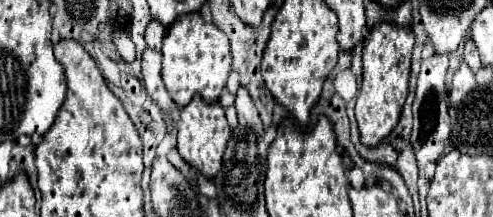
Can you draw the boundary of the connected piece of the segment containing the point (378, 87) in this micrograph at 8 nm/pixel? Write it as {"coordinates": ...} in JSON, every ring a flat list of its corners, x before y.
{"coordinates":[[377,24,363,48,363,86,355,104,355,116,359,124,361,142,365,146,381,144,395,128,401,116,401,108,409,94,409,72,413,54,413,34,401,26]]}

